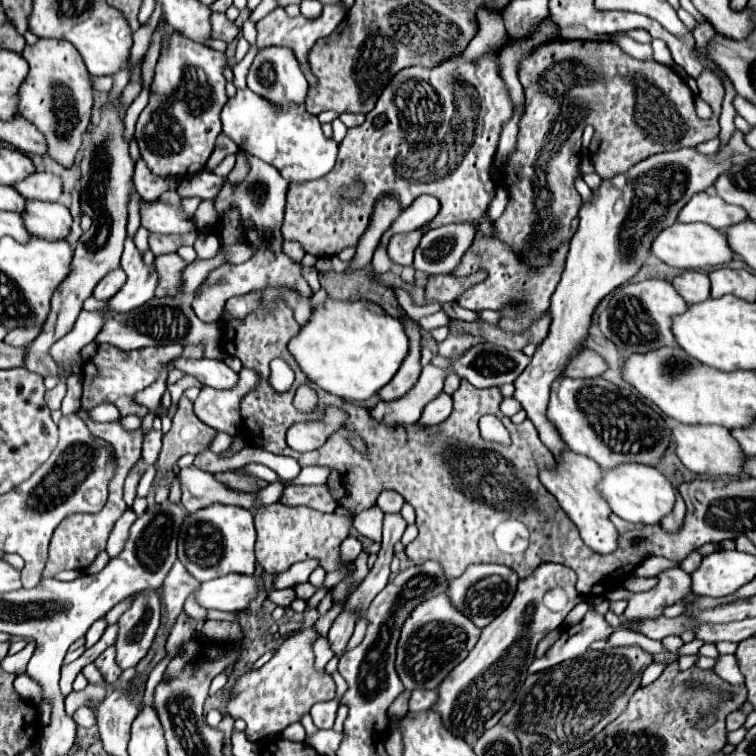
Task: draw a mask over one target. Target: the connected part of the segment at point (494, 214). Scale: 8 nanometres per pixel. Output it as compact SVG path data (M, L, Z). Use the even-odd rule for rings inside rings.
M500 188L500 190L498 190L498 194L496 194L496 198L492 200L492 204L488 206L488 214L490 214L490 220L492 220L492 222L494 222L494 220L498 220L498 218L502 216L504 206L506 206L506 190L504 190L504 188Z

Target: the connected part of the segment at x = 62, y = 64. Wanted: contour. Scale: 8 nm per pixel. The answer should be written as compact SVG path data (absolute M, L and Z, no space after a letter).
M38 40L32 46L26 44L22 56L30 64L30 74L20 86L20 114L46 136L48 156L56 158L62 166L70 166L90 122L90 74L78 50L66 40Z

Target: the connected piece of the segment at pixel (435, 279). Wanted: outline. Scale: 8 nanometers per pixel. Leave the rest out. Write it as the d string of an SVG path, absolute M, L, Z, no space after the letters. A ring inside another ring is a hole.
M476 272L468 278L452 278L451 275L430 276L426 285L426 298L429 302L455 302L456 298L470 286L478 284L487 278L487 272Z

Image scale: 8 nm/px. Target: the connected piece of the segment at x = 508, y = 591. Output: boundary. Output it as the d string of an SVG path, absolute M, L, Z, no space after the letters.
M474 564L460 578L450 582L448 596L452 604L466 614L478 628L488 626L512 600L518 584L518 574L502 564Z

